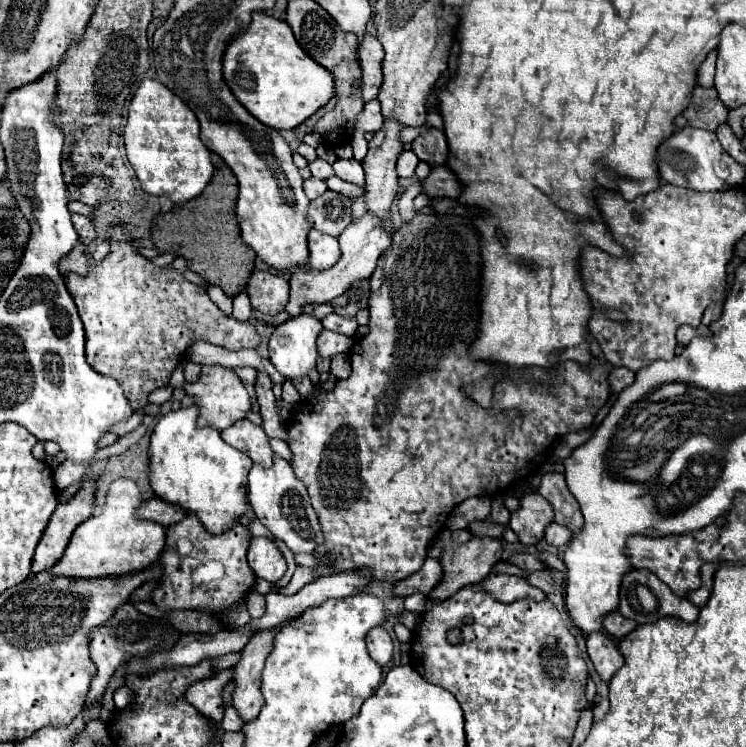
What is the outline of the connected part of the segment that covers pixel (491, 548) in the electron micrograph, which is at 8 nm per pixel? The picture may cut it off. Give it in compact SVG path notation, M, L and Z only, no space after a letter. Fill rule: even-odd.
M446 528L440 535L439 540L443 542L441 557L439 557L441 565L443 565L443 579L441 579L441 583L429 593L429 597L435 599L435 601L449 599L449 597L451 597L455 591L459 591L461 587L483 581L483 579L491 573L491 567L493 567L497 561L501 561L501 555L503 555L501 539L495 539L495 537L473 535L467 543L457 543L457 545L453 545L452 549L451 530Z

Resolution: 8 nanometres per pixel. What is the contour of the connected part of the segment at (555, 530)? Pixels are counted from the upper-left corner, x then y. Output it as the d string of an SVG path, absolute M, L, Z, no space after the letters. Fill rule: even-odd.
M551 523L547 529L545 529L545 541L553 547L565 547L571 539L571 531L559 523Z

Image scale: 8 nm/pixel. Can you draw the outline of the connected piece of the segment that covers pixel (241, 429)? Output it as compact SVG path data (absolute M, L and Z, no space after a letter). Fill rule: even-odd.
M241 419L239 423L233 423L225 431L221 431L221 437L231 447L247 453L253 463L257 463L261 467L271 467L273 449L269 445L269 437L261 425L255 425L249 419Z

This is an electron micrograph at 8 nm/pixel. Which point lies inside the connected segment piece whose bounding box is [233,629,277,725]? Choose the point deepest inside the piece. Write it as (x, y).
(247, 699)

